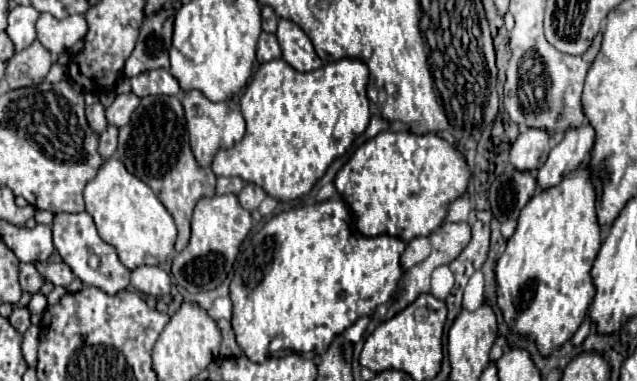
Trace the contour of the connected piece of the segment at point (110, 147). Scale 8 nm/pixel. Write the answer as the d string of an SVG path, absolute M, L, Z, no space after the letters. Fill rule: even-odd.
M108 126L108 128L100 134L98 152L100 152L100 156L106 160L106 158L110 158L110 156L116 152L116 146L118 146L118 128Z

